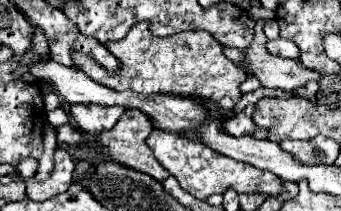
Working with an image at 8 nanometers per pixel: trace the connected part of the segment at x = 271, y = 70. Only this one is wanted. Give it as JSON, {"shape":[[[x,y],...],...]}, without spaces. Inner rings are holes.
{"shape":[[[256,21],[252,46],[246,52],[246,62],[252,74],[260,80],[266,88],[282,88],[282,90],[296,90],[306,86],[308,82],[322,82],[322,74],[302,66],[296,60],[272,56],[266,50],[266,36],[264,34],[265,21]]]}

